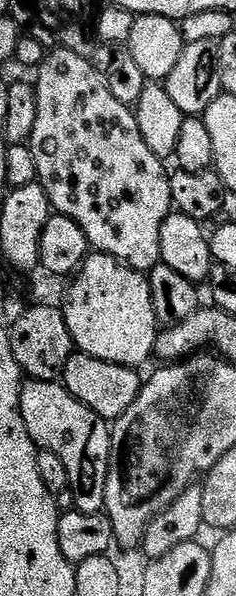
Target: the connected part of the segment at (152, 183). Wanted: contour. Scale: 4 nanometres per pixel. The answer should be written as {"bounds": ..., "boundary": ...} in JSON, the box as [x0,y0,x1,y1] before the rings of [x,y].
{"bounds":[27,50,174,270],"boundary":[[[70,50],[46,53],[45,62],[35,71],[35,89],[39,116],[27,145],[35,156],[37,182],[47,192],[50,207],[75,220],[96,253],[118,258],[133,270],[154,270],[161,262],[159,232],[174,205],[166,163],[143,144],[136,113],[111,96],[111,88],[86,55]]]}

